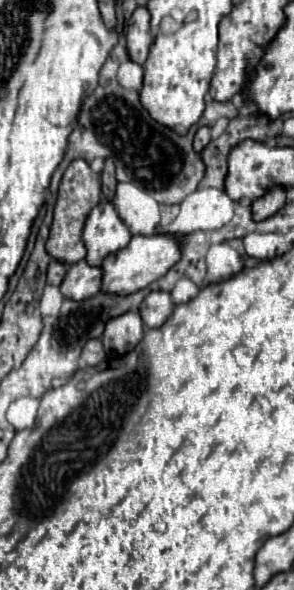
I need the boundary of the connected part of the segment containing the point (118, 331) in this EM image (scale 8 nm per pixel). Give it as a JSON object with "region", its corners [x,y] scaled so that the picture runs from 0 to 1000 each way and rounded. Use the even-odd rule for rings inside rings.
{"region":[[[442,527],[361,547],[347,581],[367,598],[422,602],[469,585],[483,568],[490,568],[490,544],[469,527]]]}

